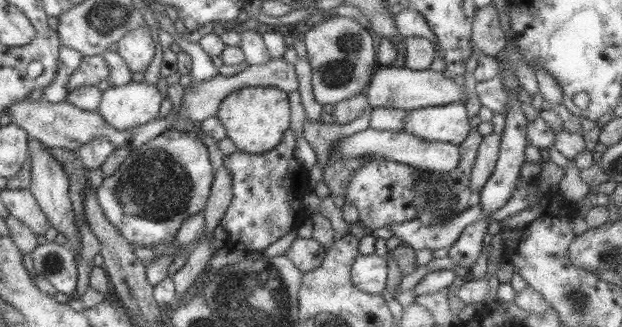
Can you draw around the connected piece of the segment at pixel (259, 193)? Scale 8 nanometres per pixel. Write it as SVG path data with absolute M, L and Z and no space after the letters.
M289 129L269 151L249 154L236 149L225 156L223 166L231 174L233 197L219 225L228 235L225 245L232 251L261 253L281 236L295 231L305 217L301 199L310 192L308 174L293 156L293 149L295 134Z

